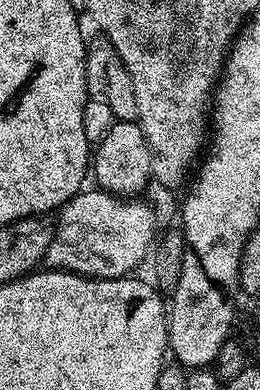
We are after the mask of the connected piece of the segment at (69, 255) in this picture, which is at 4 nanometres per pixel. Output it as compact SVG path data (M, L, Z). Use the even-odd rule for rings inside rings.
M99 188L88 189L77 192L59 211L60 223L52 230L43 265L81 274L83 278L127 278L153 249L154 230L158 228L155 212L147 201L109 194Z

